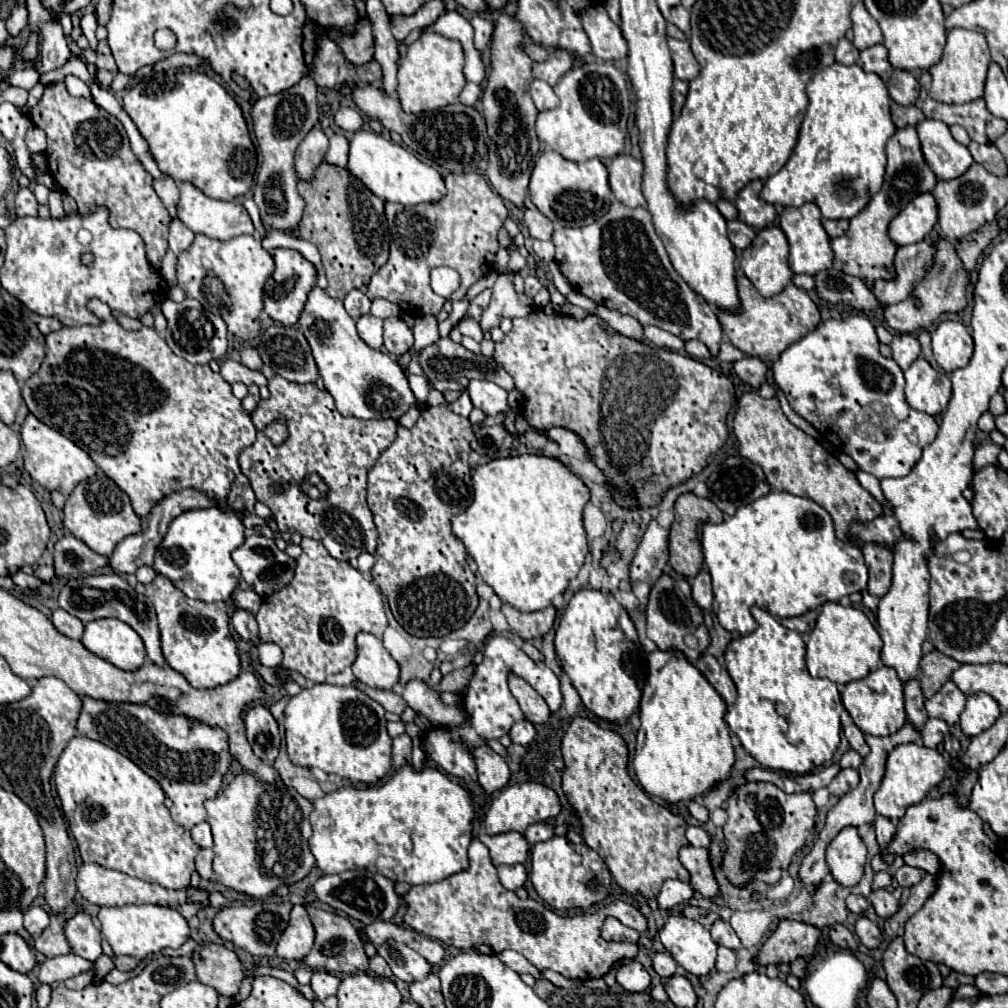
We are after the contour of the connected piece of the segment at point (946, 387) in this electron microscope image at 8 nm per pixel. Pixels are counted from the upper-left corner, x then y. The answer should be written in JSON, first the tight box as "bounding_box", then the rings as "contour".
{"bounding_box":[904,356,952,416],"contour":[[[922,356],[904,372],[906,400],[912,408],[930,416],[942,414],[952,396],[950,378],[944,372],[936,372]]]}

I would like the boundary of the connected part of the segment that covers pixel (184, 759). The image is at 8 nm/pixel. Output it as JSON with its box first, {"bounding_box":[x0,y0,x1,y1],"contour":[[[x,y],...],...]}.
{"bounding_box":[78,698,232,830],"contour":[[[84,698],[82,712],[78,716],[78,734],[118,750],[138,764],[150,778],[154,778],[172,800],[172,820],[186,830],[206,820],[204,800],[216,798],[222,788],[222,778],[232,762],[224,730],[202,720],[176,714],[172,708],[170,712],[164,712],[154,710],[148,704]]]}

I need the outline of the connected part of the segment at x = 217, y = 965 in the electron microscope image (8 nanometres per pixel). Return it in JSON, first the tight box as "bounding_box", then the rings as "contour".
{"bounding_box":[192,944,244,996],"contour":[[[222,944],[200,946],[192,952],[196,974],[202,984],[212,986],[222,996],[236,996],[244,978],[244,968],[238,956]]]}

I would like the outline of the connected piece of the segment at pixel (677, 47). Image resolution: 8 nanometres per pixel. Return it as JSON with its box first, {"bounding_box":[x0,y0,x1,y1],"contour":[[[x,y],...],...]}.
{"bounding_box":[668,38,700,80],"contour":[[[668,38],[668,46],[672,50],[672,60],[674,60],[674,76],[680,80],[694,80],[700,72],[700,64],[694,58],[690,44],[686,40],[676,40],[676,38]]]}

